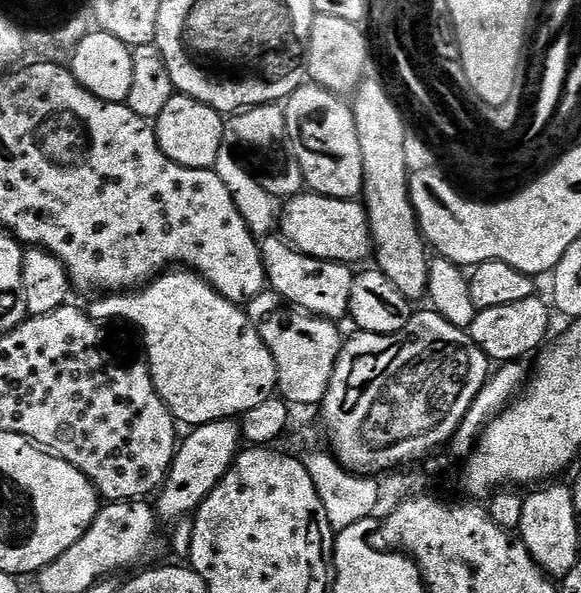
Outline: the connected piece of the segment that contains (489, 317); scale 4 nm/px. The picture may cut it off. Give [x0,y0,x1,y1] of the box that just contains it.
[470,295,554,362]

